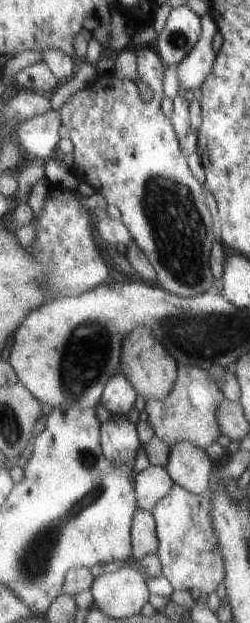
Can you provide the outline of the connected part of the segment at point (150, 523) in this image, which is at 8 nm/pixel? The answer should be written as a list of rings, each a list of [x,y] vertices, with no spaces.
[[[140,508],[134,521],[134,557],[141,560],[160,552],[158,523],[154,512]]]

